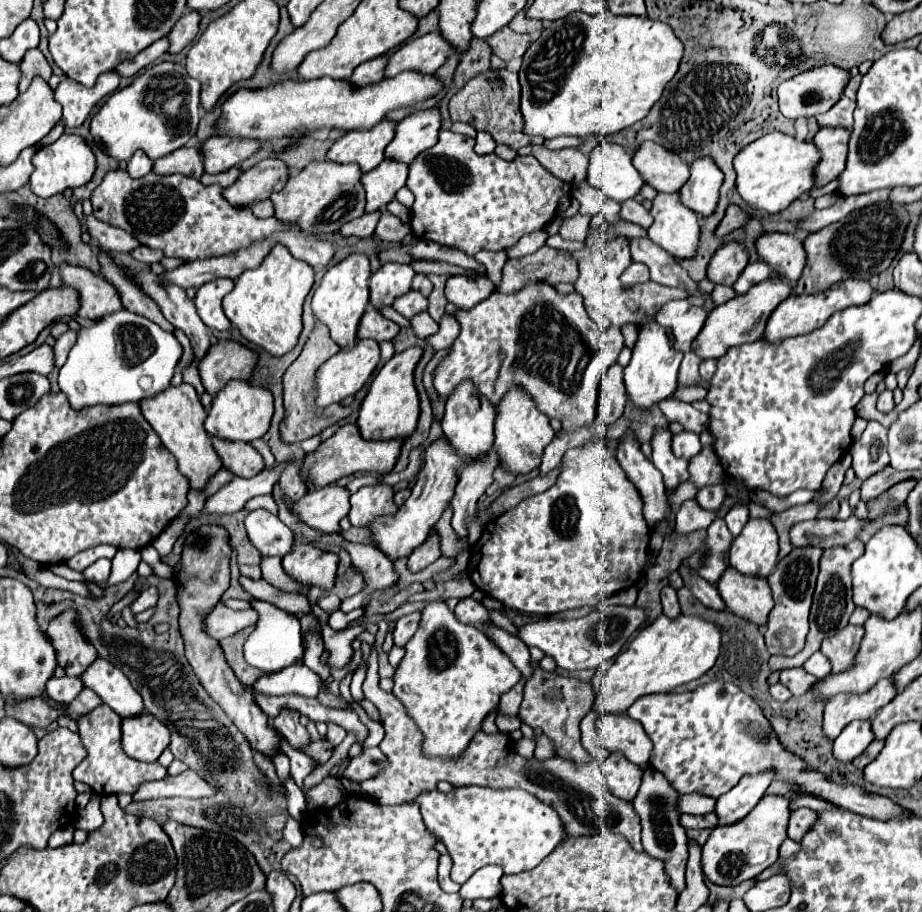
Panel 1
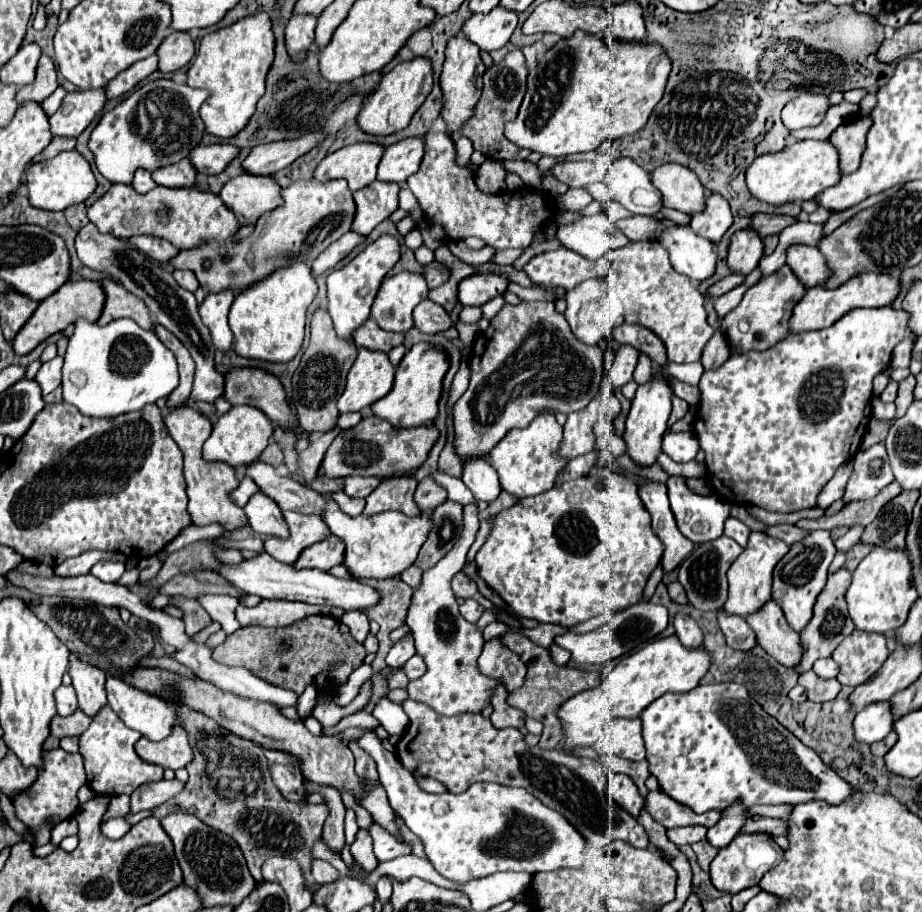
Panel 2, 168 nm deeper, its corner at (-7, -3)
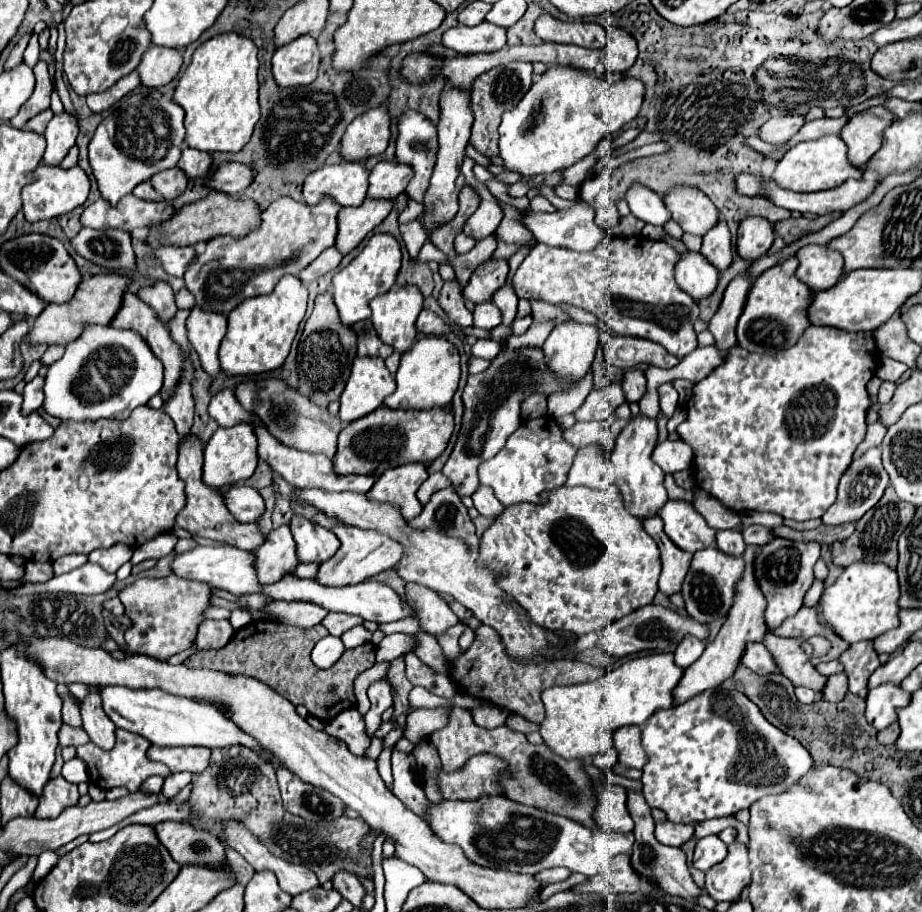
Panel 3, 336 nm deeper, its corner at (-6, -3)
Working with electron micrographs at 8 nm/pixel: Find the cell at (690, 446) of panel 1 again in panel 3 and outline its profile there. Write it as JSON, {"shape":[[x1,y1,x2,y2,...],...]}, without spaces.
{"shape":[[664,440,652,452,652,460,666,474,676,474,680,470,690,470,692,458,694,458,692,448,682,440]]}

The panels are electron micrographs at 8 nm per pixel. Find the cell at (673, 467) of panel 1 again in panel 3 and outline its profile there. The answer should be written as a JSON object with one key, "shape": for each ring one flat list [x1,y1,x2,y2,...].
{"shape":[[668,500,660,512,660,518,664,522,666,536,684,552,694,554,714,544,716,530,710,528,702,514,698,514,688,502]]}

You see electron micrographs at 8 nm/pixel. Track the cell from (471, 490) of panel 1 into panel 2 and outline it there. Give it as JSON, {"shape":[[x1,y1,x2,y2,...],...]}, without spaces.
{"shape":[[477,504,463,506,463,532,455,546,443,556,433,568,423,572,421,586,413,592,411,606,407,612,407,626,415,638,415,650,423,658,427,672,411,680,407,686,409,698,431,706,437,714,443,716,459,716,459,714,481,714,483,708,491,706,491,698,497,686,503,682,489,678,479,672,477,658,483,650,483,634,477,624,467,622,459,614,459,604,451,592,451,578,465,566,465,556,471,544,475,542,475,534,479,530,479,510]]}

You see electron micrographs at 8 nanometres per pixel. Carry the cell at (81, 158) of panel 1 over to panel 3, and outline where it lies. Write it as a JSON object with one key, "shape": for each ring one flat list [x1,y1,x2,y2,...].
{"shape":[[40,164,32,172,32,178,34,180,22,188,22,212,28,222,40,222,40,220,50,220,50,218,58,218,62,214,68,214,74,208,82,206,88,198,90,180,80,166,74,166,70,170,62,170,58,166,50,168,50,166]]}

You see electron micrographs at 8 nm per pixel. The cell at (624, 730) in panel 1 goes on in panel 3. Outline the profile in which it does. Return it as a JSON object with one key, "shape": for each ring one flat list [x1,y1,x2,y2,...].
{"shape":[[622,726,614,732,614,746,618,750,618,762,636,770,642,770,646,764,646,752,640,744,642,728,640,726]]}

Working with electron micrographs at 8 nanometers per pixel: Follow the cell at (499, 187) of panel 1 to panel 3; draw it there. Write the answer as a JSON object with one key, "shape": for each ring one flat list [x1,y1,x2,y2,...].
{"shape":[[408,110,398,118,396,138,396,162,408,164,414,170,410,184,406,186,408,198,422,202,436,162,436,126,420,112]]}

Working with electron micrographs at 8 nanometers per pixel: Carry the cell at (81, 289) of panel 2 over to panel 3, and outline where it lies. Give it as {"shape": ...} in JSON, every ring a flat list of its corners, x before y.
{"shape":[[118,272,96,274,90,280,82,280,74,298,66,304,48,304,44,312,36,318,32,332,28,334,32,344,60,344,66,346,78,334,82,334,82,326,86,324,110,324,110,318,118,314,118,306,122,306,122,294,130,284,130,276]]}

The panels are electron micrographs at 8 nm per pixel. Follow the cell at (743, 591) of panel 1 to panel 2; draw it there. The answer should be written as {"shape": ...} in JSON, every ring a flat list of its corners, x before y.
{"shape":[[769,600,765,606,761,606,761,610,749,614,745,620,757,634,757,644,777,662,781,662,787,668,793,668,799,662,799,634,791,630,791,626,787,626,783,610,777,606,775,600]]}

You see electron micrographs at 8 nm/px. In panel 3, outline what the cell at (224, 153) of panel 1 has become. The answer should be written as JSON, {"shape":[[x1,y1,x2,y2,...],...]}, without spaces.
{"shape":[[182,148,182,156,178,160,178,168,188,176,188,178,194,178,194,176,204,176,208,174,208,168,212,164,212,158,208,152,198,152,194,148]]}

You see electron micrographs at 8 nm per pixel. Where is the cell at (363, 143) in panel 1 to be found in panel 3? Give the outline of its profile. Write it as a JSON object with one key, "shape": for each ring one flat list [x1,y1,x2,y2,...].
{"shape":[[364,164,322,166,304,182,304,202,316,206,322,198,334,198,340,206,360,206,368,190,368,172]]}

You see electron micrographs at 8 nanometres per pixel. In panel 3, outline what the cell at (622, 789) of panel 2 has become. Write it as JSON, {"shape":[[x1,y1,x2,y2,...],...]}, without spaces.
{"shape":[[608,786,598,794,594,820,604,832,630,832,634,828,626,810,626,790,622,786]]}

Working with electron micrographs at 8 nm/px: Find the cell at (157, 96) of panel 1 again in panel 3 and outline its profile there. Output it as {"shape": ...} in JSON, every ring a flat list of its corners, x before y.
{"shape":[[154,88,134,90,122,98,116,110,100,122,88,146,88,160,98,182,100,196,110,204,116,204,130,192,140,200,158,200,158,192,146,180,160,170,176,166,186,134,184,110,172,100,166,100]]}

